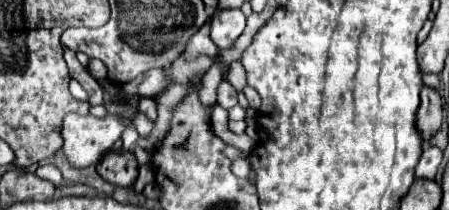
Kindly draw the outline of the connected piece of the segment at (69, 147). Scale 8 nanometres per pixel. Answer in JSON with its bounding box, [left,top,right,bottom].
[63,113,121,169]

